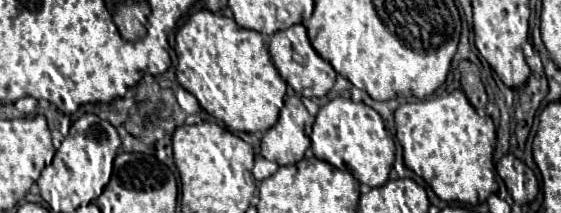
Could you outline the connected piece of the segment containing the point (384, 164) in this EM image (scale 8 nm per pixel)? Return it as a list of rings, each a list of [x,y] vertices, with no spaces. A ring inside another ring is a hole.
[[[334,98],[324,104],[312,126],[312,150],[314,156],[350,172],[358,182],[378,188],[388,180],[394,164],[394,140],[384,128],[380,114],[364,102],[352,102],[350,98]]]

